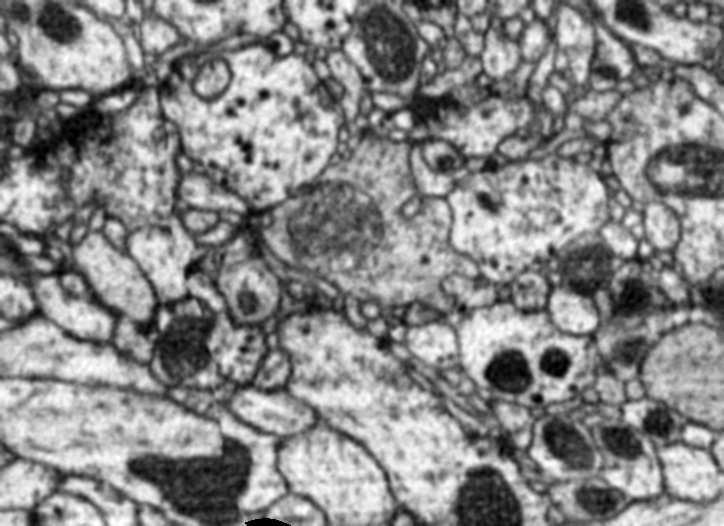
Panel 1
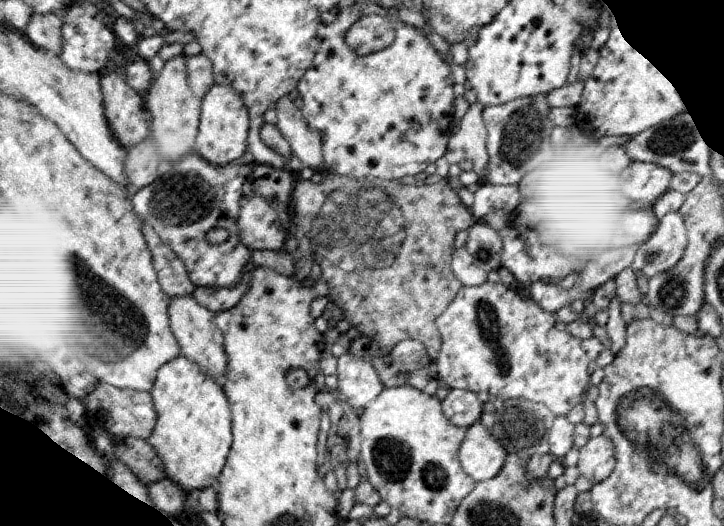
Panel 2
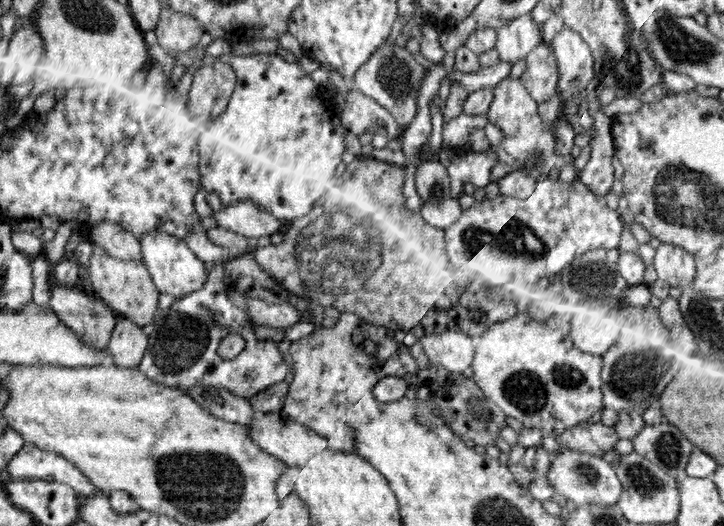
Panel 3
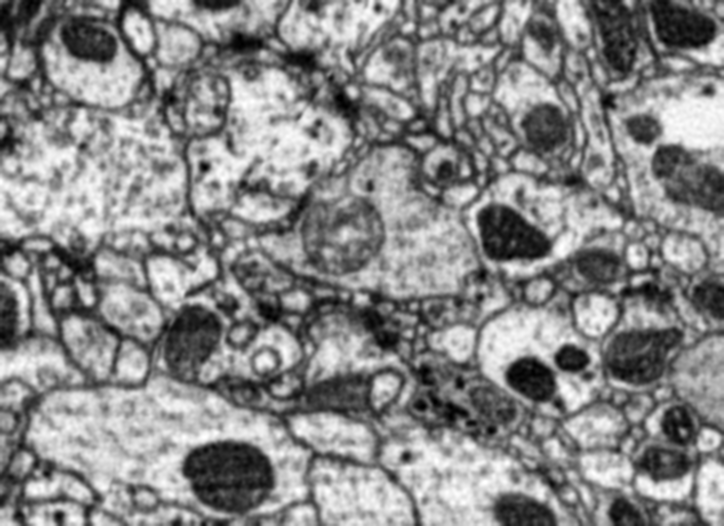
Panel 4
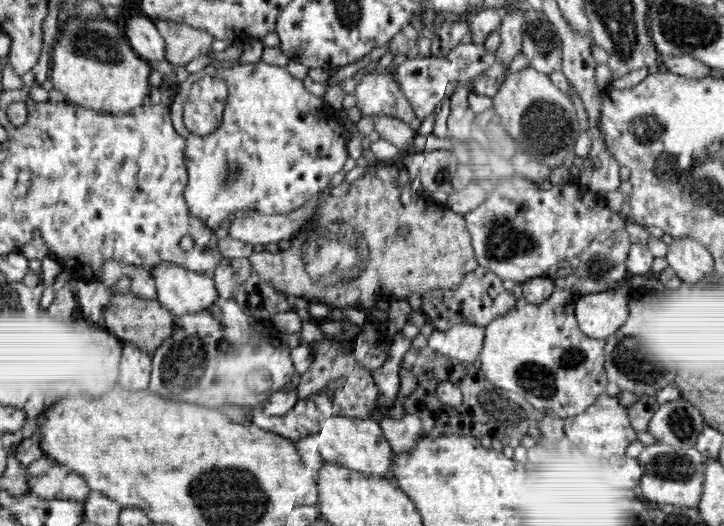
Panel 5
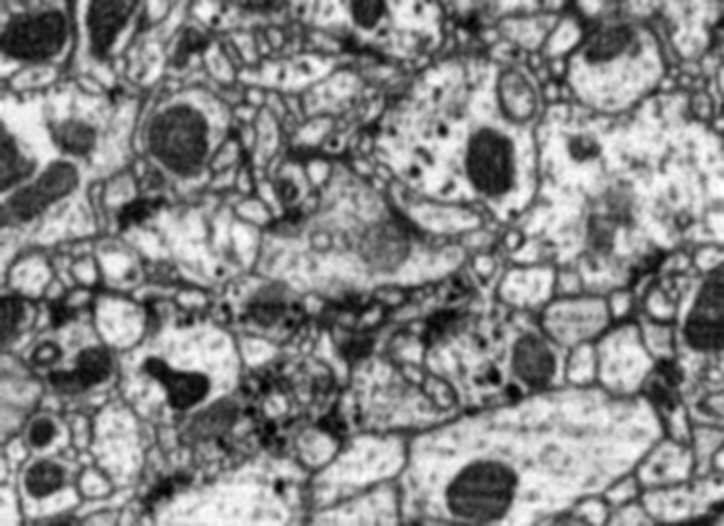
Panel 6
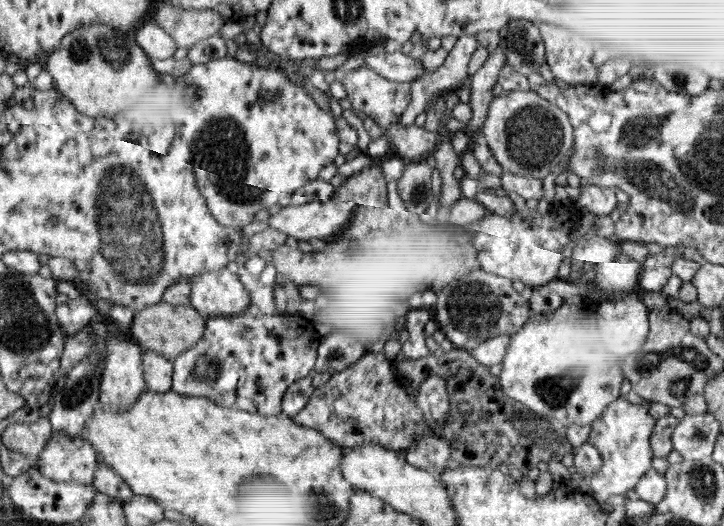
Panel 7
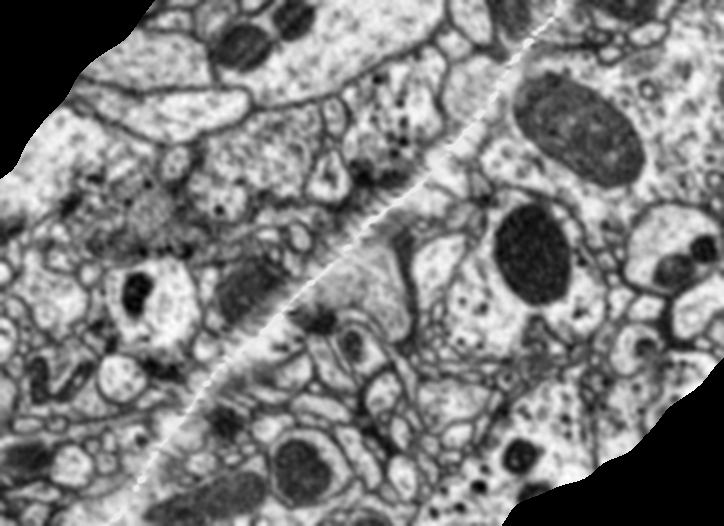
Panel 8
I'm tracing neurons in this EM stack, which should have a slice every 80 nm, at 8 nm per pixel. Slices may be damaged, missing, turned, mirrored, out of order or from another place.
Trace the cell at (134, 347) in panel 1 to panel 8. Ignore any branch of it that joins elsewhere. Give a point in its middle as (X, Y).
(454, 47)

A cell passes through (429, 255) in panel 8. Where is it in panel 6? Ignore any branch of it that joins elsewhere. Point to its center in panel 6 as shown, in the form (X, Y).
(446, 220)

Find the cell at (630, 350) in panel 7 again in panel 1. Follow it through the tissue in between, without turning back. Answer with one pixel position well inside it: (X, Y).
(574, 314)

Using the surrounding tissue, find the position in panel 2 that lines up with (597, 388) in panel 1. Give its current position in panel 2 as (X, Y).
(444, 523)

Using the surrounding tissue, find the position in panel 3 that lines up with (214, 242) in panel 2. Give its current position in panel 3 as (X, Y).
(232, 351)

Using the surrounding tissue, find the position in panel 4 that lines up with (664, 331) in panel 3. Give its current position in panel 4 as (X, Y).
(673, 308)

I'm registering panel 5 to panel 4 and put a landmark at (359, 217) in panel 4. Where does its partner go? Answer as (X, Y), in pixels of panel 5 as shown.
(351, 236)

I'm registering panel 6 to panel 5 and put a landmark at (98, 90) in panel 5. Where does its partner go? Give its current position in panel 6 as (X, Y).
(621, 81)

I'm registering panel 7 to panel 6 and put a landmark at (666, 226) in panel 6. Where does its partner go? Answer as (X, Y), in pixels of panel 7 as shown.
(71, 228)

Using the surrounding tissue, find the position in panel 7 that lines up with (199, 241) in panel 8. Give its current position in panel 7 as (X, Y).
(481, 386)

